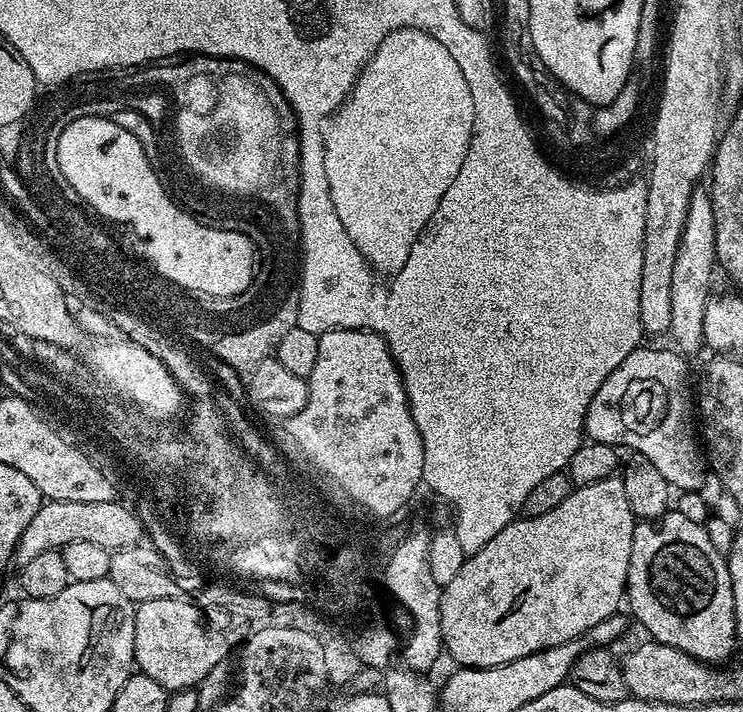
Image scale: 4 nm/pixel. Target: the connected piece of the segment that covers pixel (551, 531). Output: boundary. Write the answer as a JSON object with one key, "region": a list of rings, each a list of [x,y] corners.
{"region":[[[616,474],[602,478],[602,482],[594,482],[581,488],[573,487],[566,502],[554,506],[554,510],[550,510],[547,514],[513,520],[506,526],[506,530],[502,530],[502,534],[494,534],[494,538],[490,538],[490,542],[486,542],[486,546],[482,546],[482,550],[467,557],[462,570],[458,570],[458,574],[454,574],[454,578],[449,584],[443,585],[440,594],[440,629],[444,639],[443,651],[447,655],[449,652],[457,660],[455,663],[461,668],[489,668],[506,662],[514,662],[514,658],[526,658],[526,654],[534,654],[538,650],[546,650],[550,646],[558,646],[562,642],[581,639],[594,626],[598,626],[598,622],[617,615],[619,608],[616,607],[625,599],[632,535],[637,523],[635,514],[630,510],[630,502],[626,502],[626,486],[622,486],[620,476]]]}

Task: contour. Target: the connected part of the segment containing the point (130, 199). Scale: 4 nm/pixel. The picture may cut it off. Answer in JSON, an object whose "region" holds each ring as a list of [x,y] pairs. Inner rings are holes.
{"region":[[[90,116],[78,118],[70,122],[61,137],[58,138],[56,160],[64,175],[66,185],[73,188],[94,211],[105,216],[108,222],[126,222],[142,238],[147,238],[150,262],[158,266],[158,270],[166,274],[166,278],[181,281],[182,286],[191,286],[199,290],[201,296],[233,296],[242,294],[246,286],[250,286],[257,268],[256,245],[250,238],[230,230],[214,229],[202,225],[195,217],[185,212],[168,195],[163,186],[161,173],[152,169],[148,161],[148,152],[144,149],[144,140],[139,140],[118,122],[106,116]]]}

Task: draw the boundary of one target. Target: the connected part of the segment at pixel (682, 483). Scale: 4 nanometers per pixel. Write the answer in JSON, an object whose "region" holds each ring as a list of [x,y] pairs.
{"region":[[[641,346],[625,358],[594,394],[586,410],[584,435],[598,444],[632,448],[628,450],[650,458],[673,489],[695,492],[705,487],[706,460],[694,419],[694,388],[688,385],[689,361],[668,348]]]}

